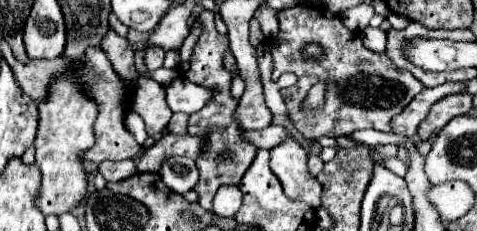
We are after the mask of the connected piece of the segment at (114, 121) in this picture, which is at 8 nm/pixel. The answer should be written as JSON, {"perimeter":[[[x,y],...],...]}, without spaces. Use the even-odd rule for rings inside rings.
{"perimeter":[[[89,48],[85,52],[87,66],[81,70],[77,76],[77,82],[83,84],[83,88],[93,96],[93,100],[99,104],[99,116],[95,120],[95,146],[83,154],[83,160],[91,160],[95,164],[103,160],[127,160],[127,158],[137,158],[141,154],[141,146],[133,138],[133,134],[125,128],[123,114],[125,106],[123,100],[129,96],[129,90],[121,84],[123,80],[117,78],[117,74],[111,68],[109,58],[105,58],[105,52],[101,48]]]}

